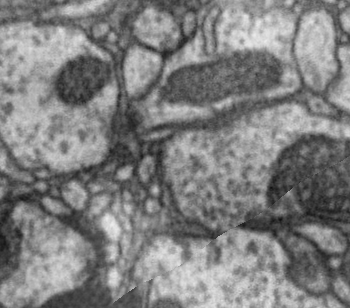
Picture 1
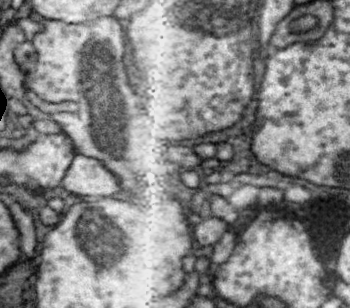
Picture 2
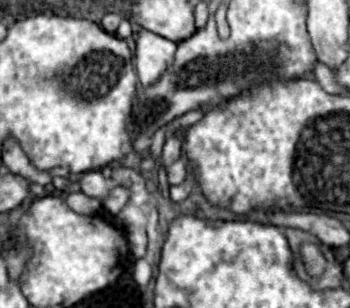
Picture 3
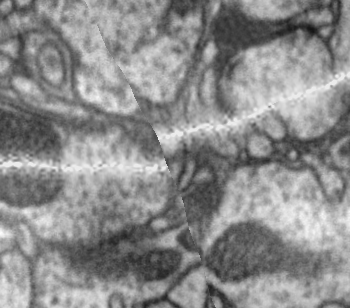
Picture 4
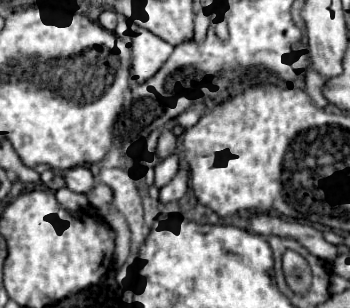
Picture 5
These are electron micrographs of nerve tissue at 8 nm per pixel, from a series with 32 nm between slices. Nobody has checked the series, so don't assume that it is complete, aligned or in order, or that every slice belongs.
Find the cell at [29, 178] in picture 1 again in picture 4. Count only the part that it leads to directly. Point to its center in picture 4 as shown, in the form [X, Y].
[332, 181]

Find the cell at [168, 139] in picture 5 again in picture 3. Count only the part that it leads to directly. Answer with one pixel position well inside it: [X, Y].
[172, 149]

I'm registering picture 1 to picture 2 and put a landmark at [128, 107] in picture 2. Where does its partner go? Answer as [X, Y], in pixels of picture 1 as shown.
[211, 102]

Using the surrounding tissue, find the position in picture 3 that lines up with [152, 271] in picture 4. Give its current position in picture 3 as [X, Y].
[193, 67]

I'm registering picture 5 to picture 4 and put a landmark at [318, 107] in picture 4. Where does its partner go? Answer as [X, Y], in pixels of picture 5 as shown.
[25, 224]

